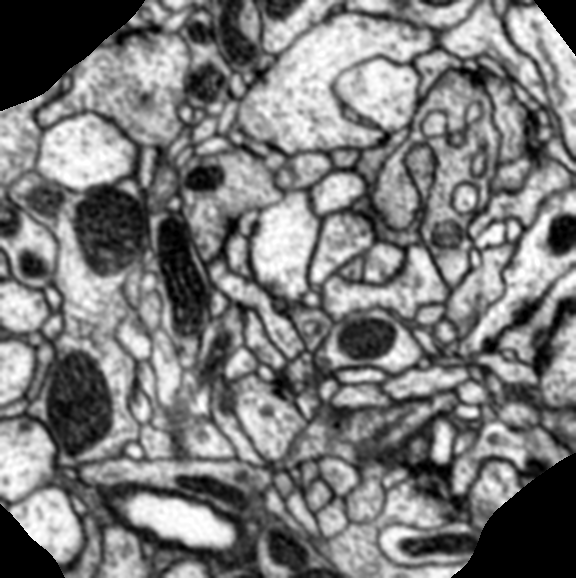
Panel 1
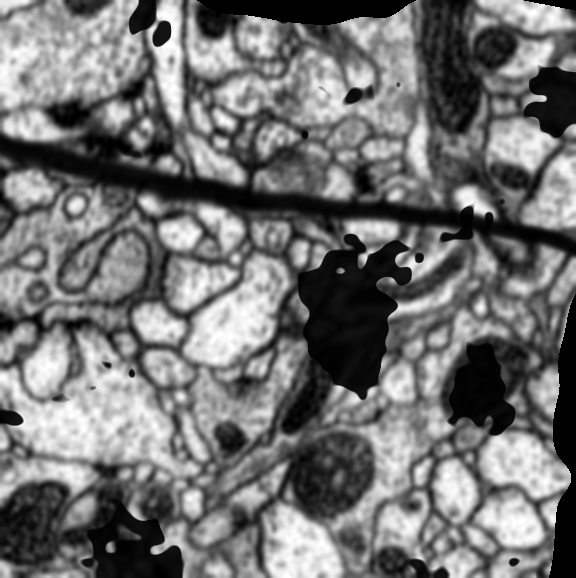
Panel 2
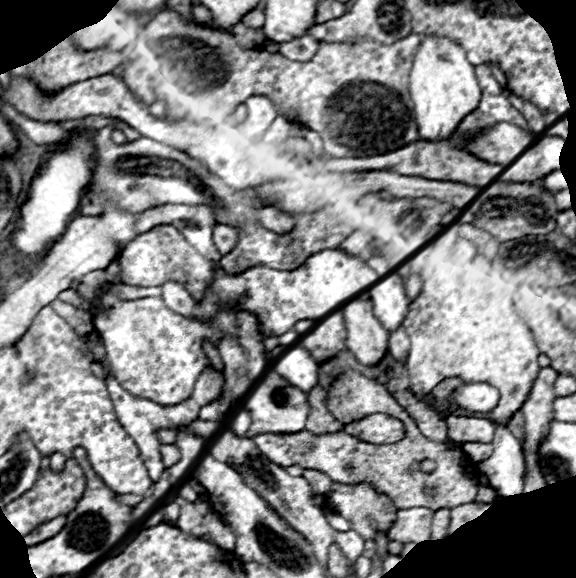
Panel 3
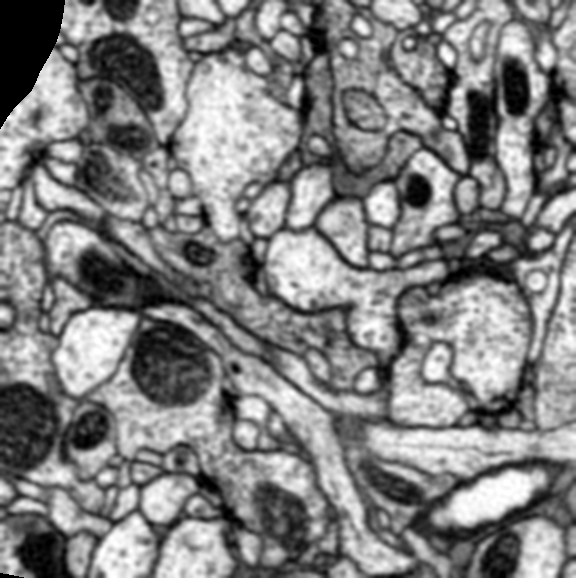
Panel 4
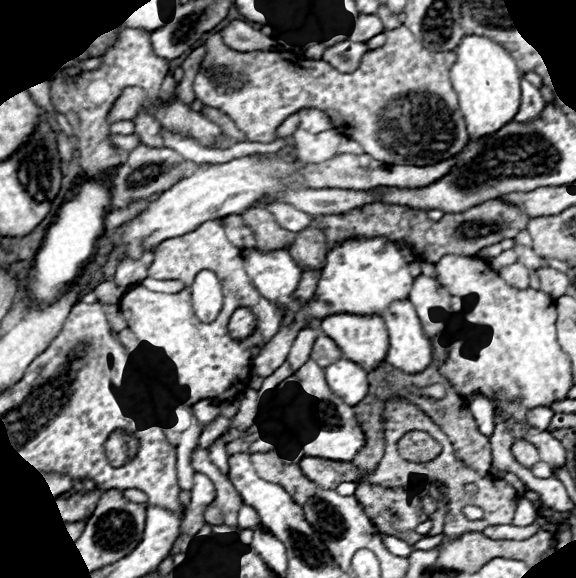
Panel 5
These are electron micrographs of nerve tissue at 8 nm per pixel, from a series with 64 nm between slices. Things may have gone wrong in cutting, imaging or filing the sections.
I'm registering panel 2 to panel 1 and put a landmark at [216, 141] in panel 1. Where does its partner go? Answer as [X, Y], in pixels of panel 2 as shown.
[193, 450]

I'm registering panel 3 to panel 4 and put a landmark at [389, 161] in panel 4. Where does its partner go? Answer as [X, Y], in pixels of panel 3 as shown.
[322, 403]

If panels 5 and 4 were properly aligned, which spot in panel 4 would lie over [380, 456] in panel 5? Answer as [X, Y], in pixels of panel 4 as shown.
[400, 129]

